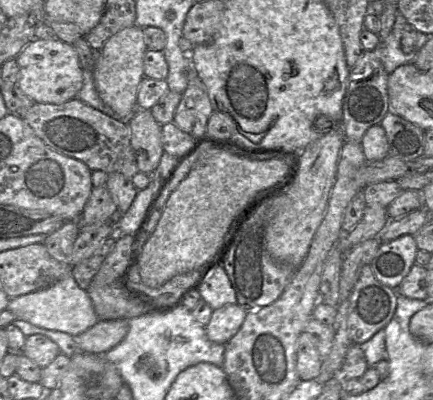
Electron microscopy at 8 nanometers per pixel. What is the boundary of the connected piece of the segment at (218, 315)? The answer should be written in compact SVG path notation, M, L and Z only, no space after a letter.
M238 304L225 305L212 312L205 326L207 338L215 343L226 344L240 329L247 311Z

